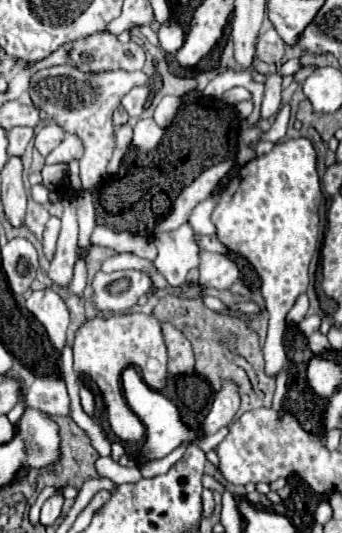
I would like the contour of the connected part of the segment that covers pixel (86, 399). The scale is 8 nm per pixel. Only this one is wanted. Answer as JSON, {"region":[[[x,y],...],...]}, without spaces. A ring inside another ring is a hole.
{"region":[[[86,386],[80,388],[80,398],[82,398],[82,410],[84,410],[90,418],[96,418],[96,412],[94,412],[94,396],[92,396],[92,392],[90,392]]]}

